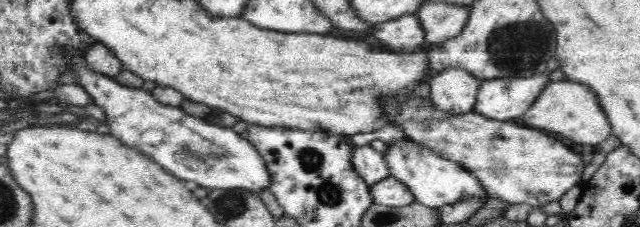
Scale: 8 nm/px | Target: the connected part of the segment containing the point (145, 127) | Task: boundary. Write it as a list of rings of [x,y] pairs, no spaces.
[[[95,43],[81,49],[81,47],[58,45],[56,52],[61,55],[65,73],[71,73],[74,83],[87,93],[90,102],[96,104],[105,113],[105,123],[110,128],[110,133],[118,138],[123,144],[137,149],[145,156],[148,156],[155,162],[159,162],[167,172],[175,174],[177,178],[183,180],[195,180],[201,186],[207,188],[248,188],[249,190],[259,191],[269,186],[269,173],[267,167],[257,152],[257,149],[237,132],[231,128],[219,128],[215,124],[209,124],[205,120],[199,120],[195,116],[187,114],[181,107],[159,102],[152,93],[143,89],[127,86],[123,82],[117,82],[113,77],[96,70],[91,70],[88,65],[88,54],[97,46]]]

